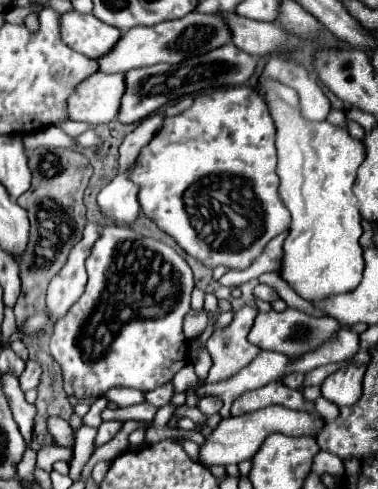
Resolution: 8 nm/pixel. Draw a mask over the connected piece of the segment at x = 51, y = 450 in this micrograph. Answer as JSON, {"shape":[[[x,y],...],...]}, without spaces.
{"shape":[[[43,446],[37,450],[37,466],[41,466],[45,472],[51,472],[53,462],[57,460],[65,460],[71,458],[73,452],[69,448],[61,448],[61,446]]]}

